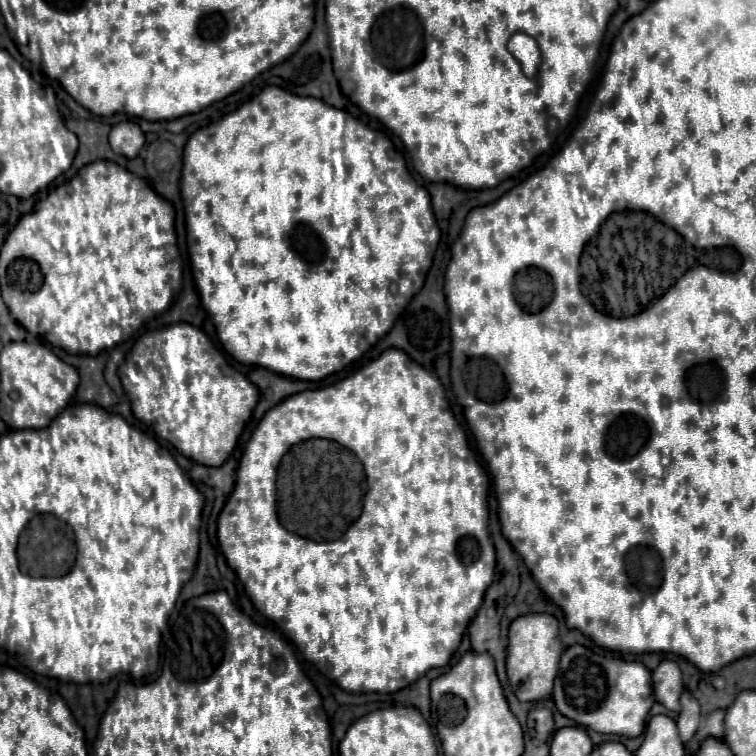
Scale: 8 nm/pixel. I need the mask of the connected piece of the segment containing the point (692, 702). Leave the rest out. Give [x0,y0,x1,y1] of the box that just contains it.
[678,689,700,743]

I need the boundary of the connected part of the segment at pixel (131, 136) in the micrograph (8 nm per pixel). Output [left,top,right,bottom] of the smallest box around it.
[108,121,144,159]

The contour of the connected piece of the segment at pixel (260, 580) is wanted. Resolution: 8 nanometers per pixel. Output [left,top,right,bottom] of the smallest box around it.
[218,349,494,693]

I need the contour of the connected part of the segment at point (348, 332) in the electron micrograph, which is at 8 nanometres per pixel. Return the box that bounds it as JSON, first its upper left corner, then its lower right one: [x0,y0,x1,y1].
[180,87,440,381]

